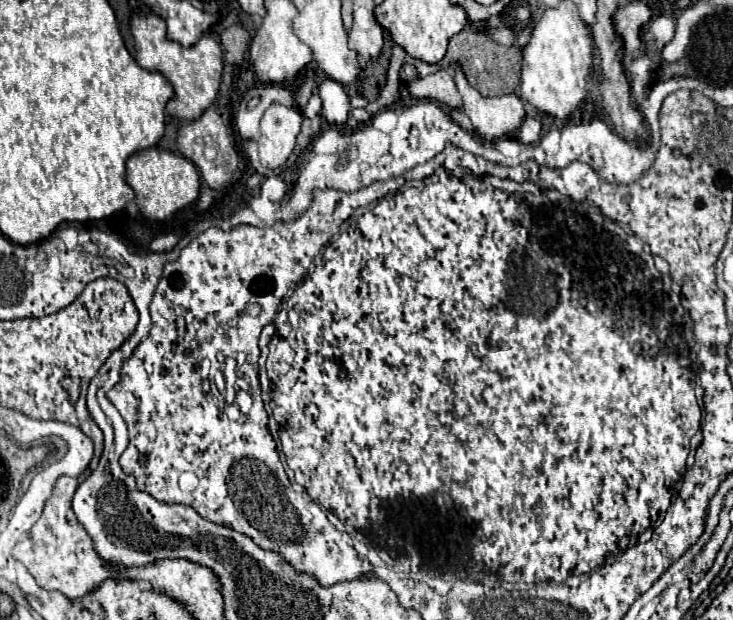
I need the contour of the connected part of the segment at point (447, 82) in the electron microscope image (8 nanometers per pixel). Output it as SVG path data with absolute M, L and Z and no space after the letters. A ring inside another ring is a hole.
M439 69L433 75L427 77L417 77L415 81L409 83L409 93L415 99L429 99L435 103L441 103L449 109L461 109L461 97L457 93L453 75L445 69Z

